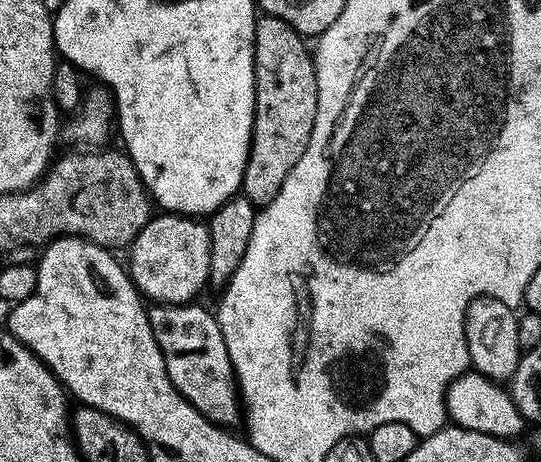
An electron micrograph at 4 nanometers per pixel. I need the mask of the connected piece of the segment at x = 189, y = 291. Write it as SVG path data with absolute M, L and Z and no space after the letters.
M156 214L129 244L129 274L144 300L157 303L189 303L209 283L211 229L202 218Z

